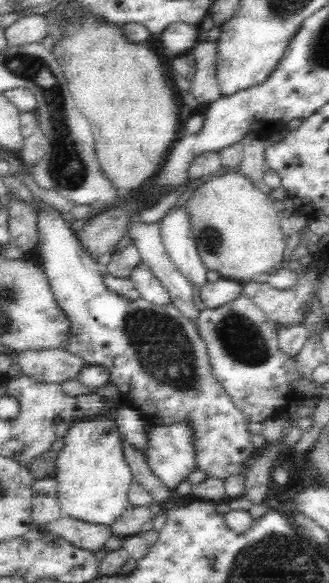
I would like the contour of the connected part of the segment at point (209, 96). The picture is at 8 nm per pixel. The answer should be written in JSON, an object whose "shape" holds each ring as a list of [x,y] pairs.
{"shape":[[[218,41],[198,42],[190,53],[195,62],[194,77],[190,81],[191,94],[198,104],[210,104],[220,97],[216,78]]]}

